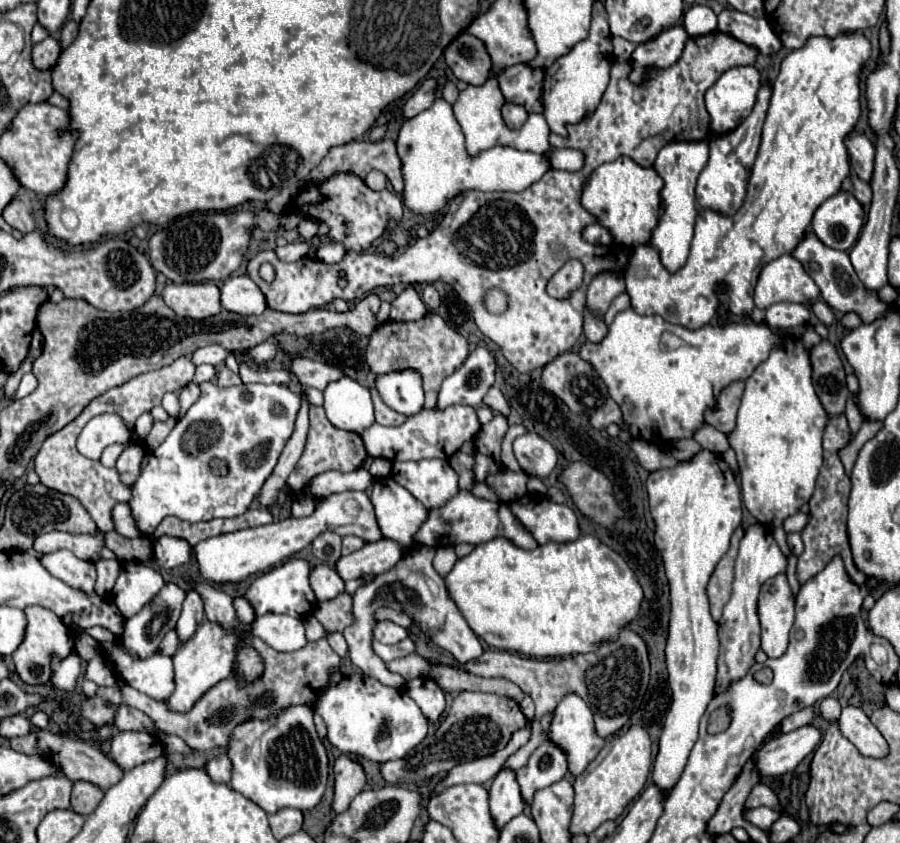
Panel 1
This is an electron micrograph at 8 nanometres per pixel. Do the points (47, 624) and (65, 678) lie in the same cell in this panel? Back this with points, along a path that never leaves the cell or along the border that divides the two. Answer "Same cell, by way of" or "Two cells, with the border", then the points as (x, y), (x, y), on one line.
Two cells, with the border (51, 682), (51, 677), (53, 677), (54, 673), (54, 660), (66, 659), (67, 657), (71, 656), (71, 653), (74, 652)

